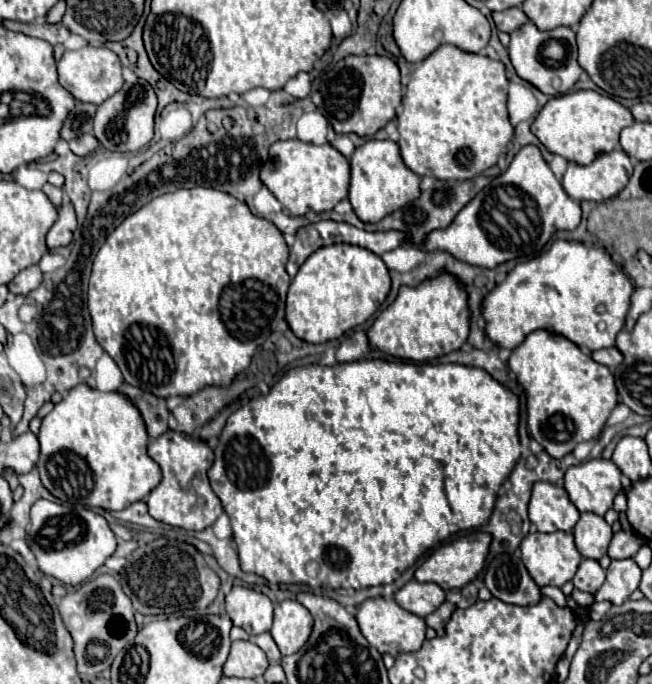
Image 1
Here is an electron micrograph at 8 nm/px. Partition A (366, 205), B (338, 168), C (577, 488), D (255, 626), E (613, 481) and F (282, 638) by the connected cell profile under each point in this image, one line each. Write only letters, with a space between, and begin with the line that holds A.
A
B
C E
D
F

